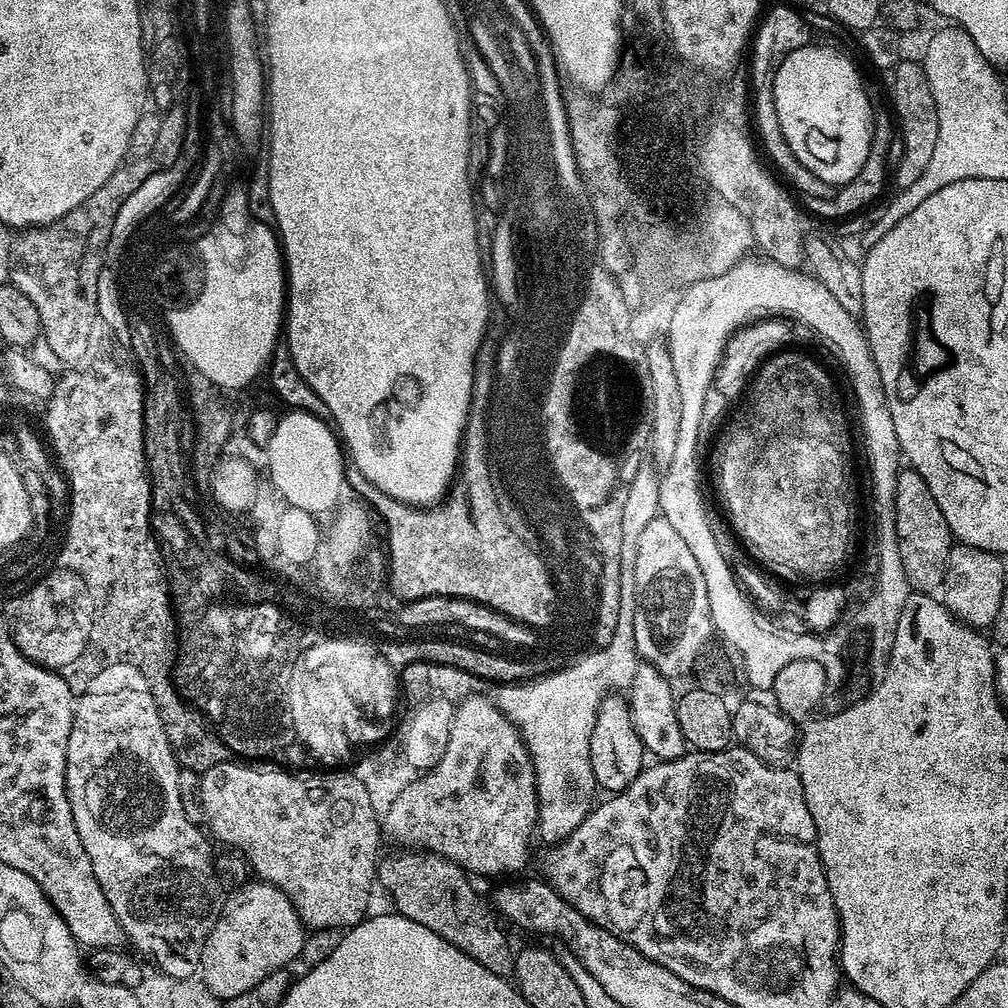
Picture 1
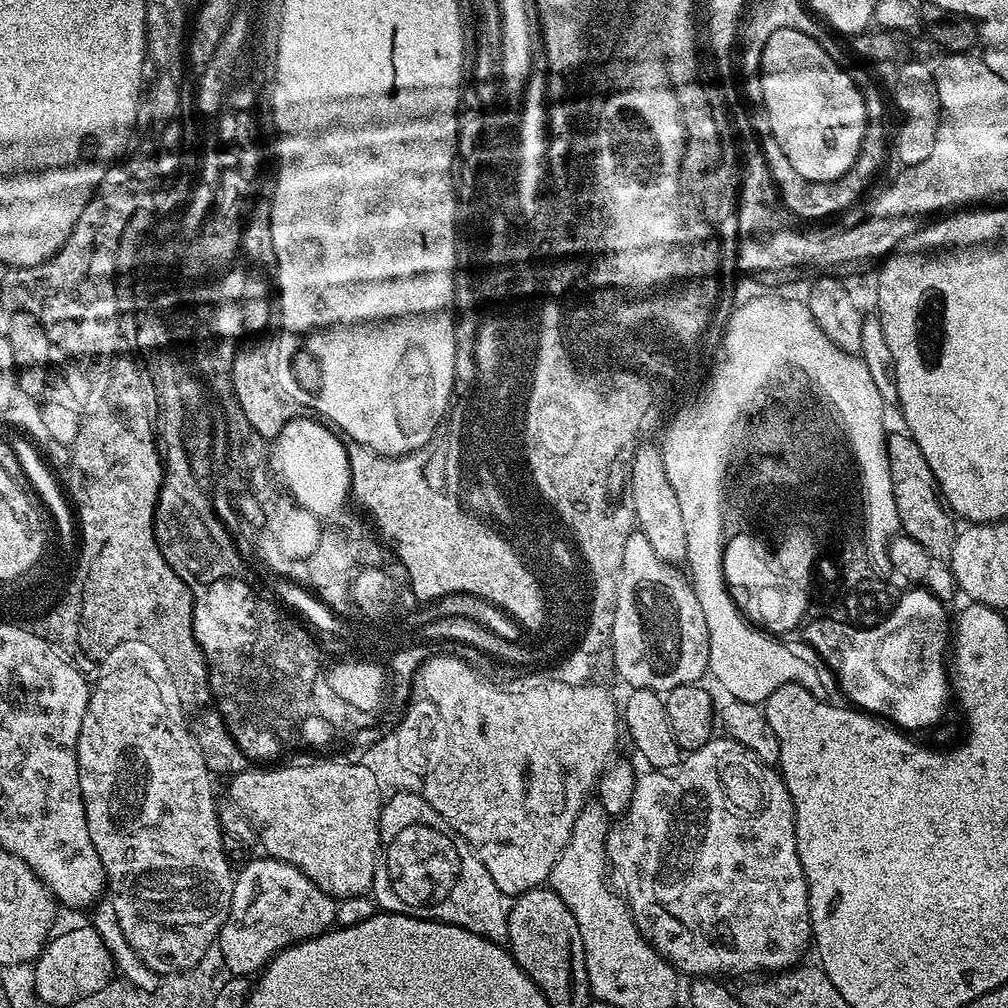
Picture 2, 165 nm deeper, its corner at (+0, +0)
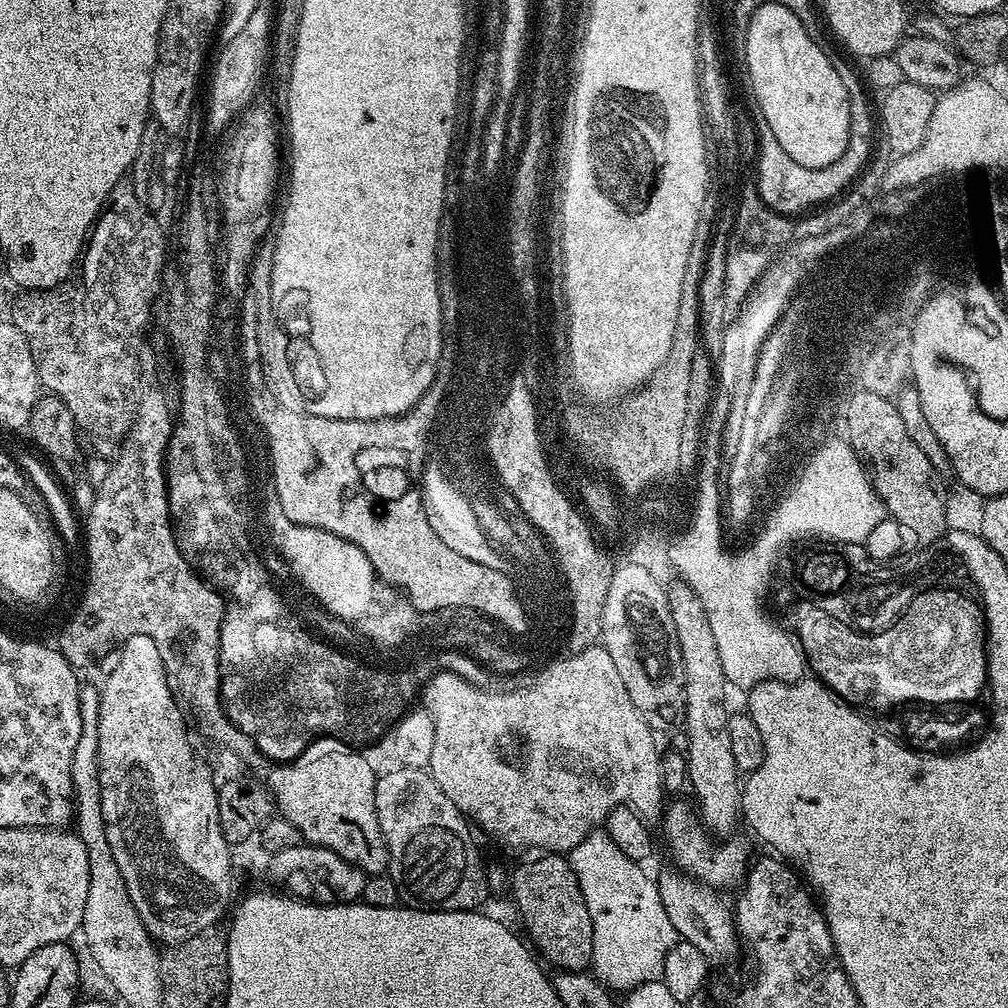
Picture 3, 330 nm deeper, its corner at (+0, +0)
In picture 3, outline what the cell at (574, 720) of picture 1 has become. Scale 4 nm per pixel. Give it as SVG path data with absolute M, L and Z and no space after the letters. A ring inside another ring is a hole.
M597 830L582 838L582 842L578 842L578 846L571 850L570 863L578 878L586 910L590 910L590 922L594 926L594 950L590 968L596 979L609 989L617 988L620 994L627 993L646 982L661 979L666 954L670 954L678 937L666 914L666 906L662 906L655 879L651 875L648 877L640 869L643 867L637 861L626 858L626 854L622 854L622 850L614 846L614 838L610 838L607 830Z

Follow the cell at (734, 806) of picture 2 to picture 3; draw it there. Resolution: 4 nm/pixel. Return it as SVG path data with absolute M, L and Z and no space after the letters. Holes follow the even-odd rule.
M669 803L662 817L663 824L664 840L668 843L673 858L676 859L677 869L683 870L693 880L699 880L700 883L715 890L732 887L735 889L743 885L750 867L750 855L748 856L748 848L742 841L728 838L723 842L717 842L708 829L700 823L699 815L694 811L691 803Z

